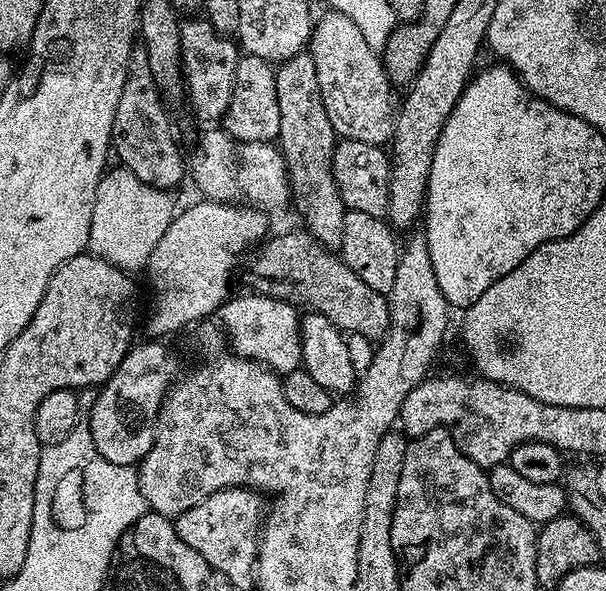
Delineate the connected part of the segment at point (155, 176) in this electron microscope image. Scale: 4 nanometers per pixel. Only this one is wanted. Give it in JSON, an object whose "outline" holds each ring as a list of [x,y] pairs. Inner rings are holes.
{"outline":[[[143,44],[132,46],[132,54],[126,67],[126,83],[122,83],[122,95],[114,110],[111,148],[120,156],[119,164],[128,169],[150,187],[169,191],[186,181],[186,157],[180,154],[172,138],[172,121],[164,110],[162,91],[156,86],[154,71],[150,71],[150,59],[146,59]]]}

